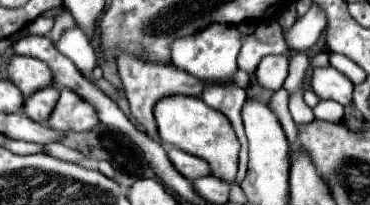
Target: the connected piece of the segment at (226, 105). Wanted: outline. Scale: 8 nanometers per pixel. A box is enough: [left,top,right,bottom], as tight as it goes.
[170,23,248,185]

